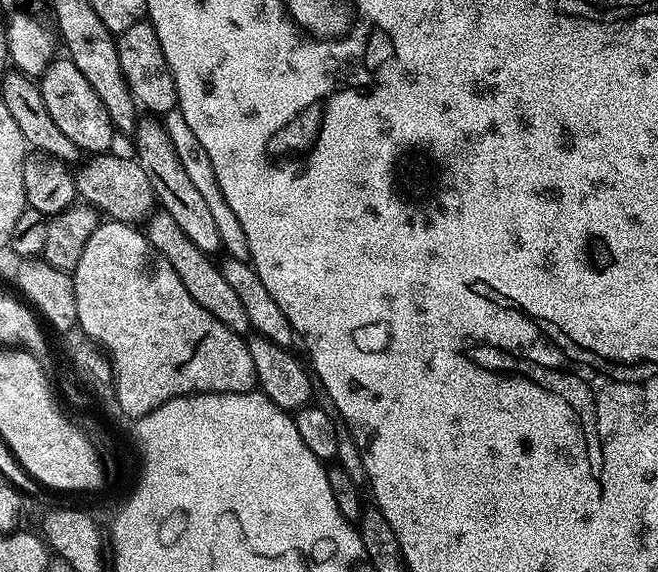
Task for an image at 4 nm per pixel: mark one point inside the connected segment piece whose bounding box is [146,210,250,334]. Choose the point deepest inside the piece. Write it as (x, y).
(204, 280)

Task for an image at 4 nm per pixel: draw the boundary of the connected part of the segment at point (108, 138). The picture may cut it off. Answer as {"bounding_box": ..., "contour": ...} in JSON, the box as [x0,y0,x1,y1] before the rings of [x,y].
{"bounding_box":[38,58,114,154],"contour":[[[67,58],[53,59],[38,80],[40,93],[46,102],[46,110],[50,110],[50,118],[74,146],[80,148],[84,154],[104,154],[109,151],[114,137],[114,129],[110,122],[110,114],[106,114],[106,106],[102,106],[102,98],[94,94],[90,82],[74,66],[74,62]]]}

